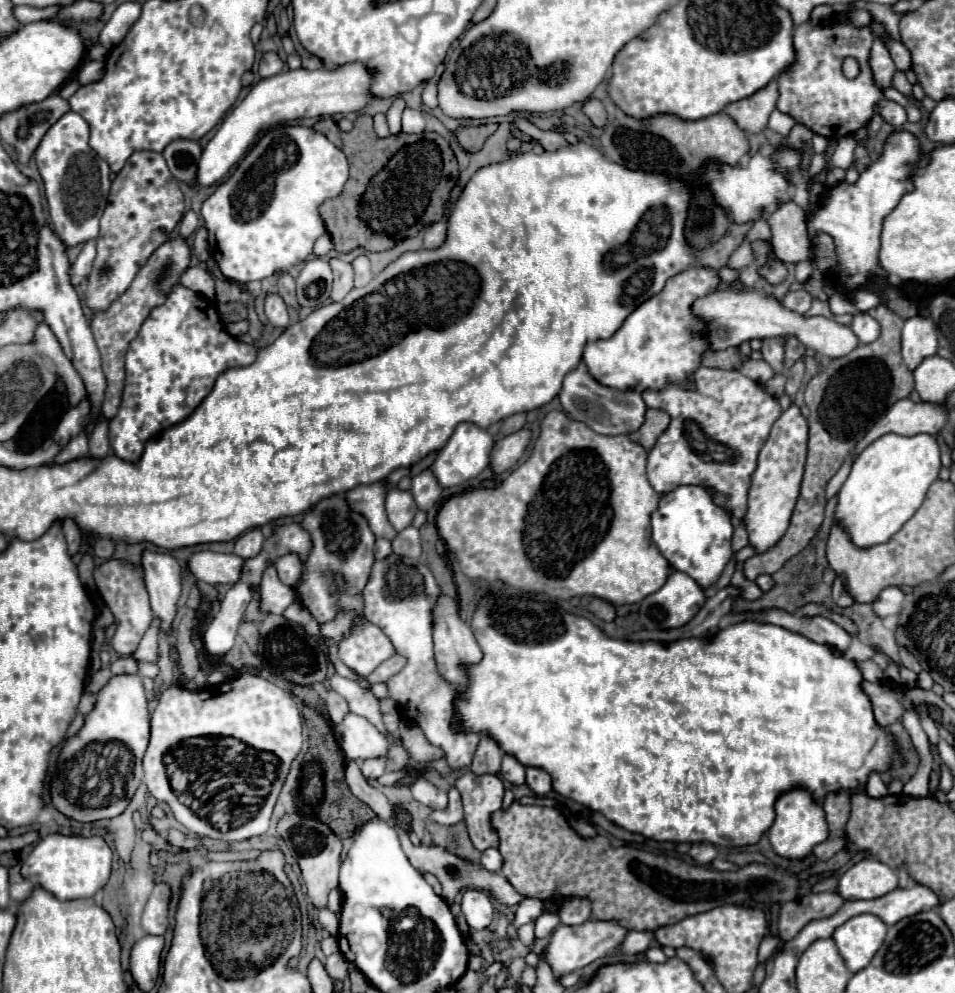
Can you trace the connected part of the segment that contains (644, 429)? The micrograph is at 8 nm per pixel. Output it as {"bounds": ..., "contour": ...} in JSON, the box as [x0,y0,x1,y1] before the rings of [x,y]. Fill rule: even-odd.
{"bounds":[630,409,670,451],"contour":[[[648,409],[646,413],[646,421],[644,425],[640,427],[640,431],[636,433],[630,433],[630,441],[642,445],[646,451],[650,451],[656,443],[656,439],[668,429],[668,423],[670,423],[670,417],[668,413],[662,413],[662,411],[656,411],[656,409]]]}

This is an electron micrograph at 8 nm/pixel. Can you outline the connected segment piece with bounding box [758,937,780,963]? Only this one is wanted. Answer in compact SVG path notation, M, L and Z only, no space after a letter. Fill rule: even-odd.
M766 937L764 941L762 941L762 945L760 945L760 963L764 963L764 961L768 961L770 959L770 955L774 953L774 949L778 947L778 943L780 943L780 939L778 937Z

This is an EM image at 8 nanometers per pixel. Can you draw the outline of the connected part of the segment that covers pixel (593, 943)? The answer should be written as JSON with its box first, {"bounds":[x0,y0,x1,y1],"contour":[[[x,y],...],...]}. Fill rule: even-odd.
{"bounds":[544,919,626,977],"contour":[[[588,919],[578,929],[570,929],[566,925],[560,925],[552,933],[552,937],[544,949],[544,961],[550,965],[550,969],[554,971],[556,977],[562,977],[566,973],[578,971],[578,969],[590,965],[592,961],[608,955],[624,939],[624,935],[626,935],[626,929],[622,929],[620,925],[614,925],[614,921],[592,921],[592,919]]]}

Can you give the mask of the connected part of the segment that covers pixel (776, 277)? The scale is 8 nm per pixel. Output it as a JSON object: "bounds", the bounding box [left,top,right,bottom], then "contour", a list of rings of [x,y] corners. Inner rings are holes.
{"bounds":[760,255,786,283],"contour":[[[770,255],[770,261],[760,269],[760,275],[768,279],[770,283],[782,283],[786,279],[786,267],[782,261],[778,261],[774,255]]]}

